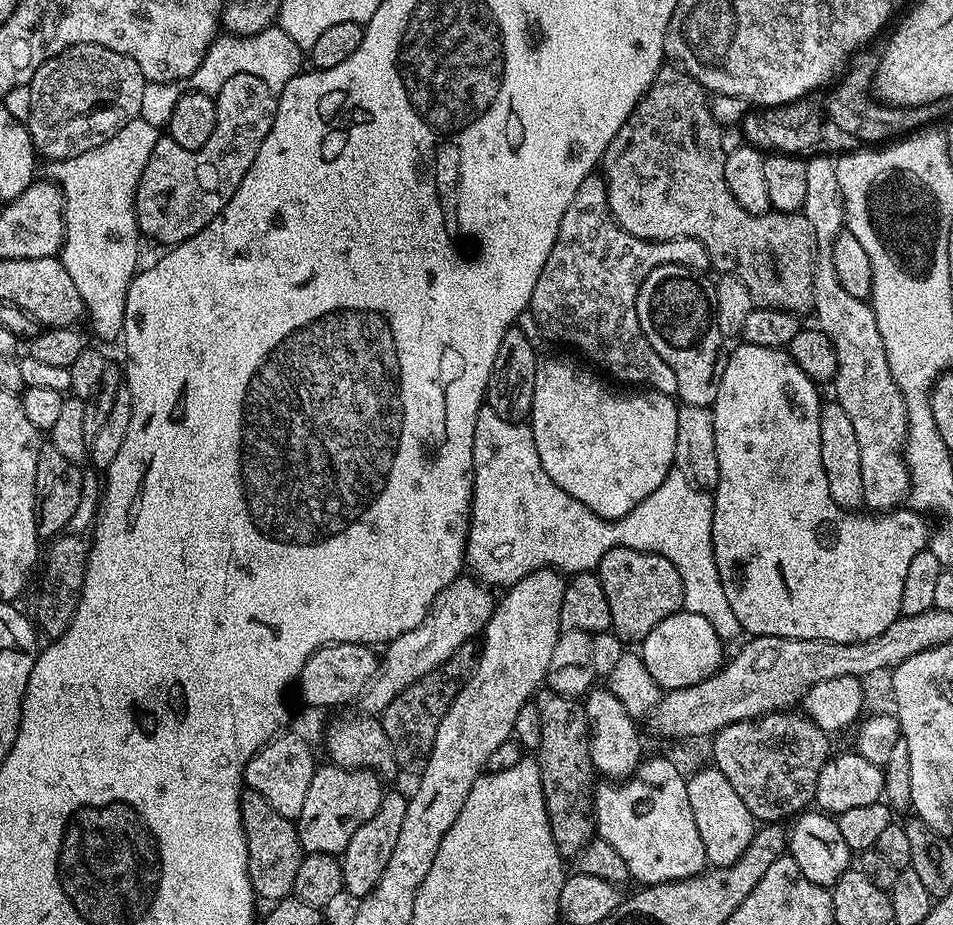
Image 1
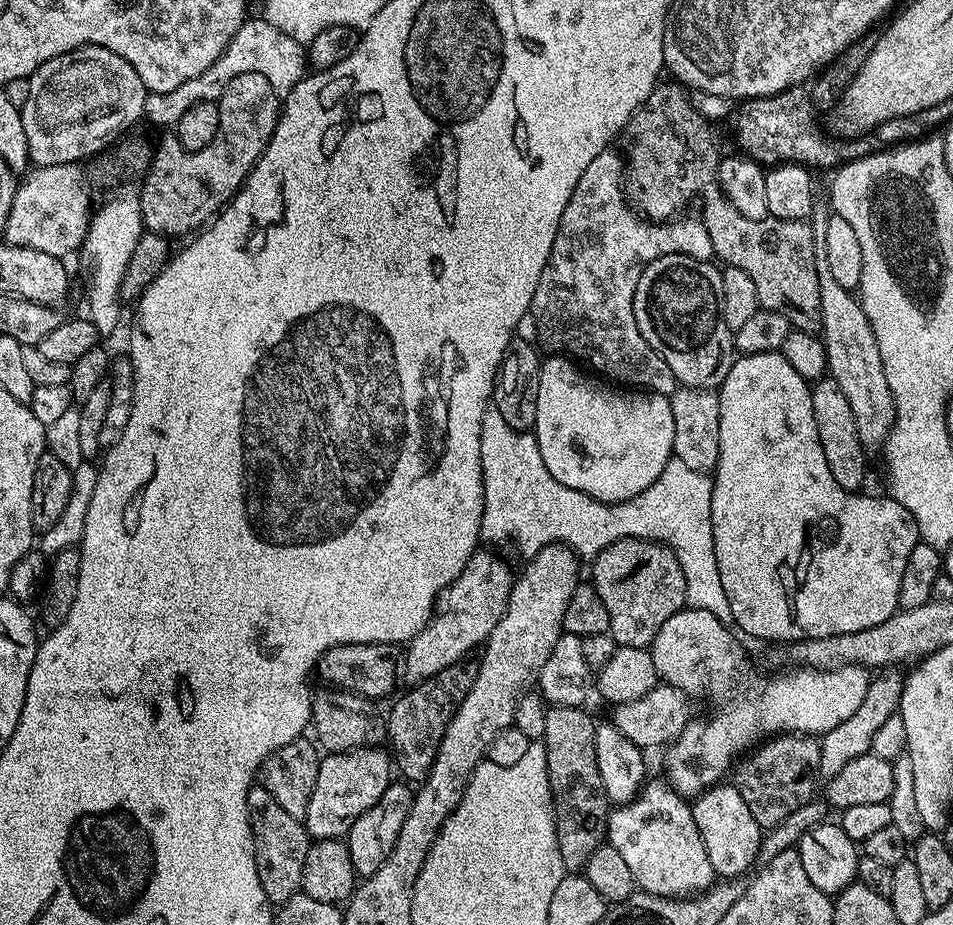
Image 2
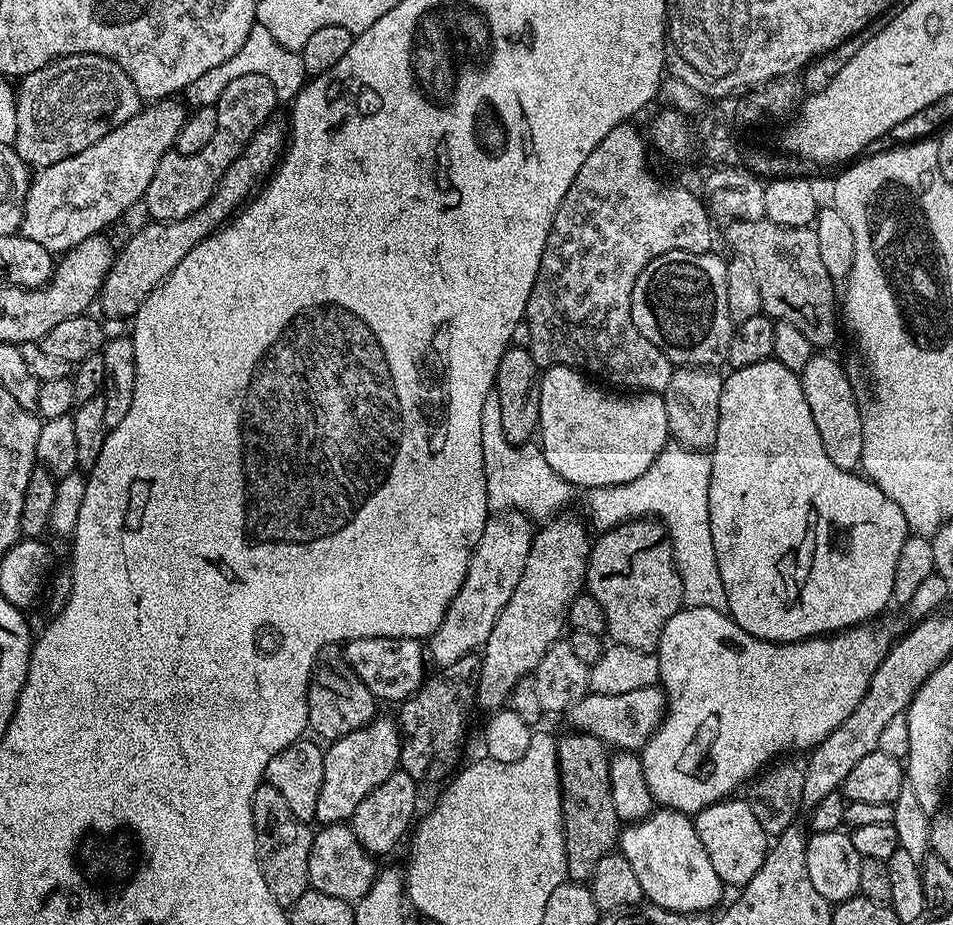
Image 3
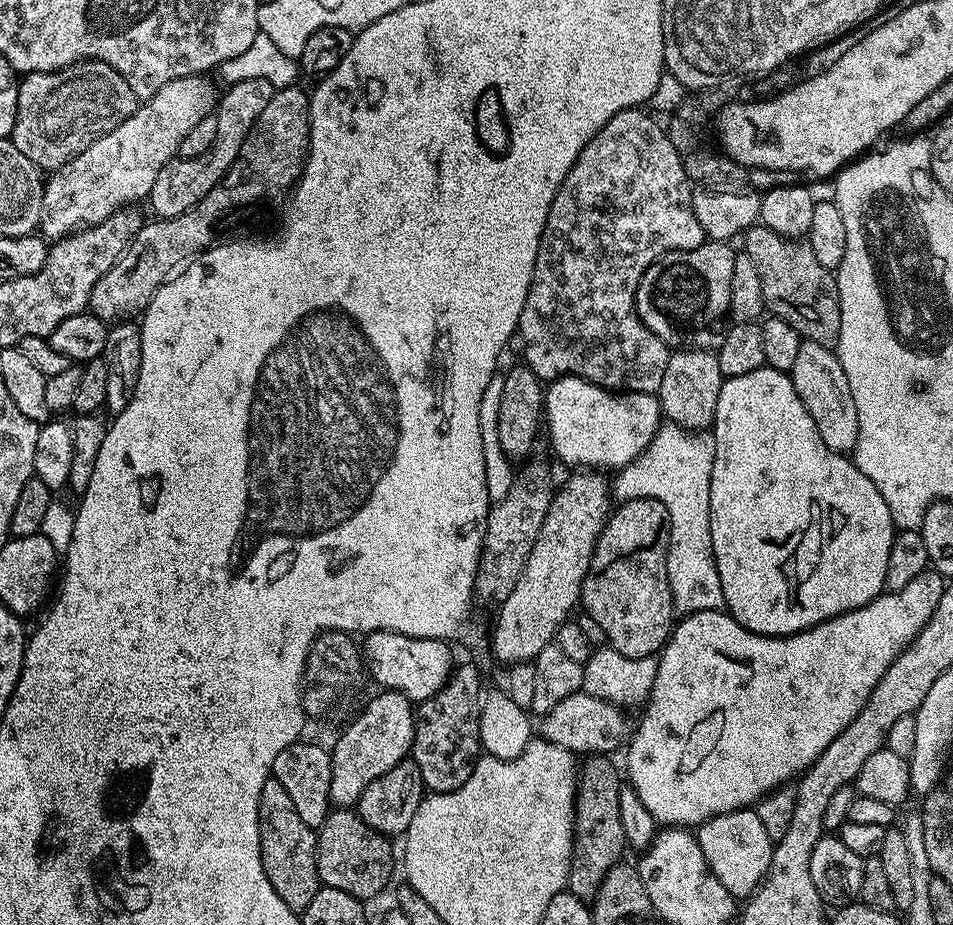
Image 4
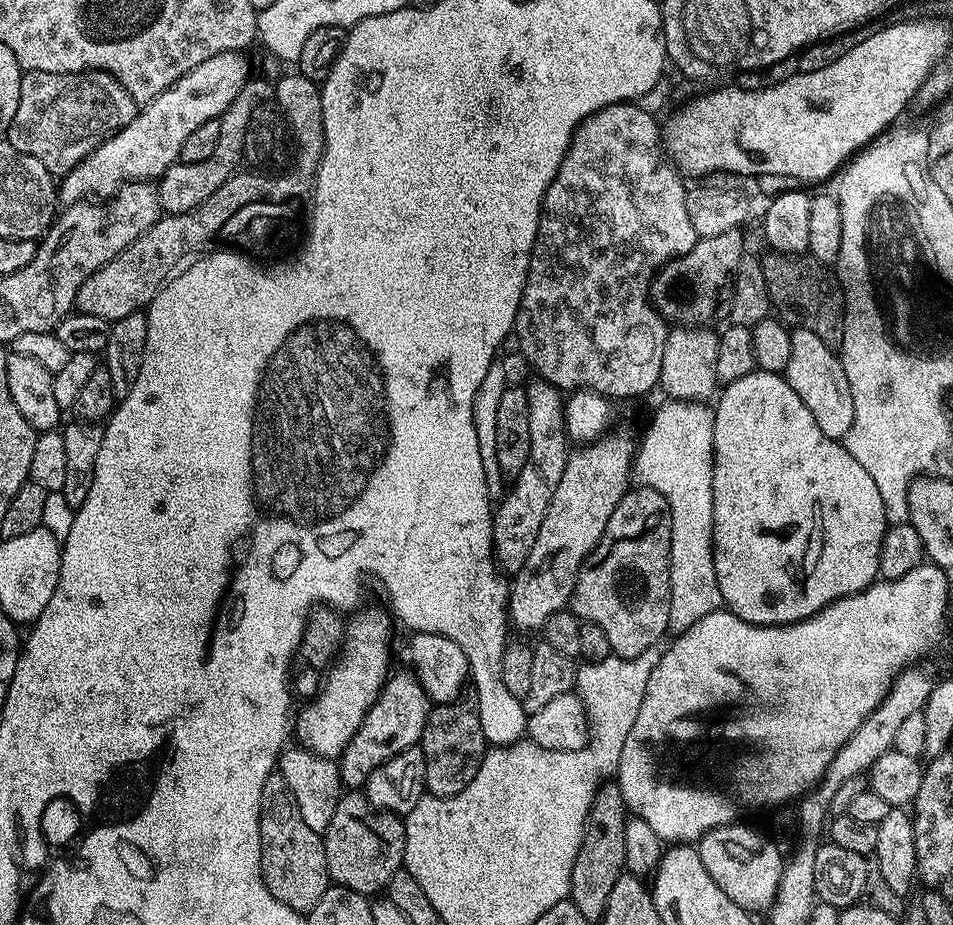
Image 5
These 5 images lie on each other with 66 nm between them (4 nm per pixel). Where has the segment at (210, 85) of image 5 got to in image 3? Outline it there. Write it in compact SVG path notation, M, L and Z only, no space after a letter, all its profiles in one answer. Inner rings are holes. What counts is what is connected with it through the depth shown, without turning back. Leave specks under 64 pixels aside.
M165 98L141 107L122 126L110 130L94 146L86 146L82 154L74 154L70 158L62 158L62 162L54 162L54 166L39 169L31 177L28 185L28 197L24 203L24 217L20 223L20 232L30 242L38 242L46 251L53 254L69 252L78 242L86 242L86 238L103 233L123 212L139 205L146 194L146 186L150 186L150 178L154 178L154 170L158 170L158 162L165 152L173 151L178 130L182 130L186 108L183 103L172 98Z

